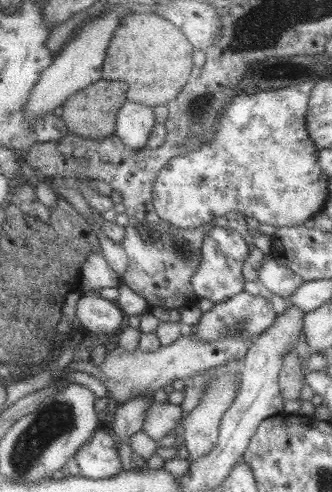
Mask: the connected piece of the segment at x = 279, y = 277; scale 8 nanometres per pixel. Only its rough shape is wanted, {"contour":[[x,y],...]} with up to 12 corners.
{"contour":[[265,256],[258,280],[286,299],[304,282],[299,275]]}

